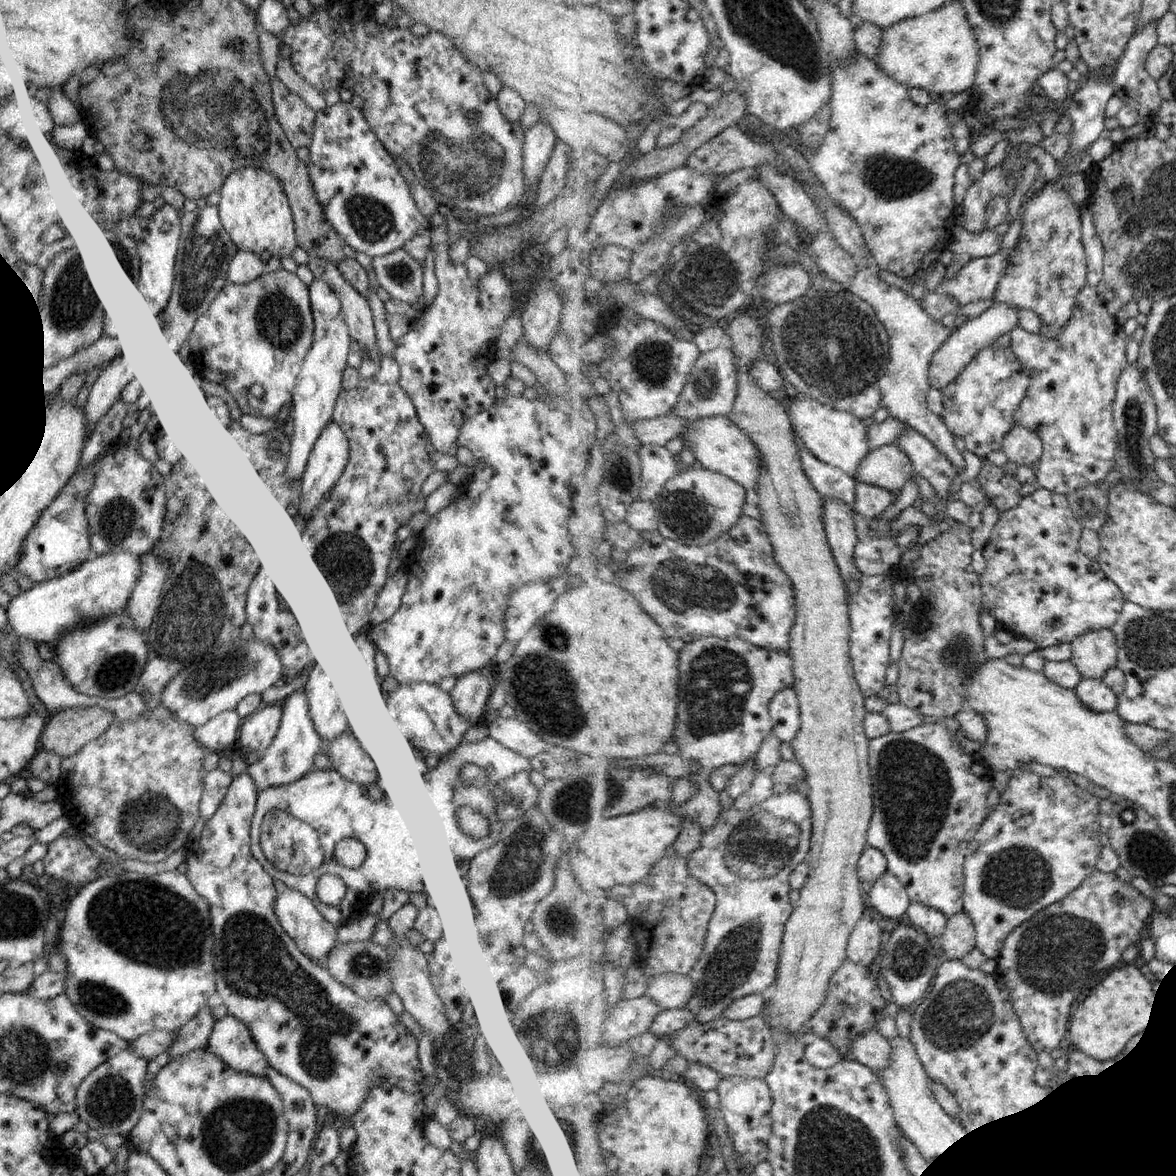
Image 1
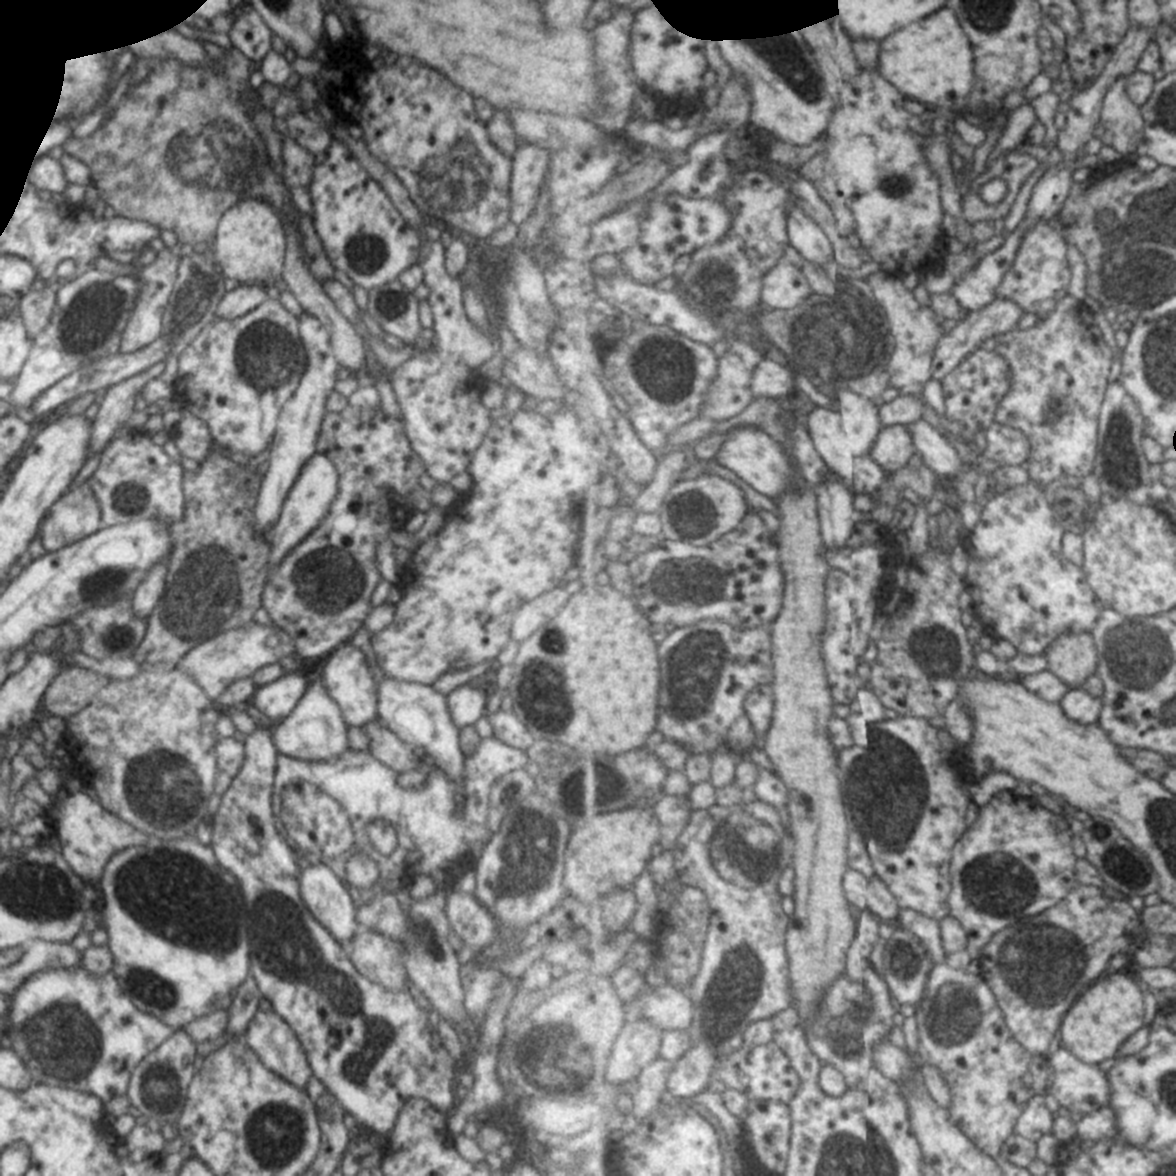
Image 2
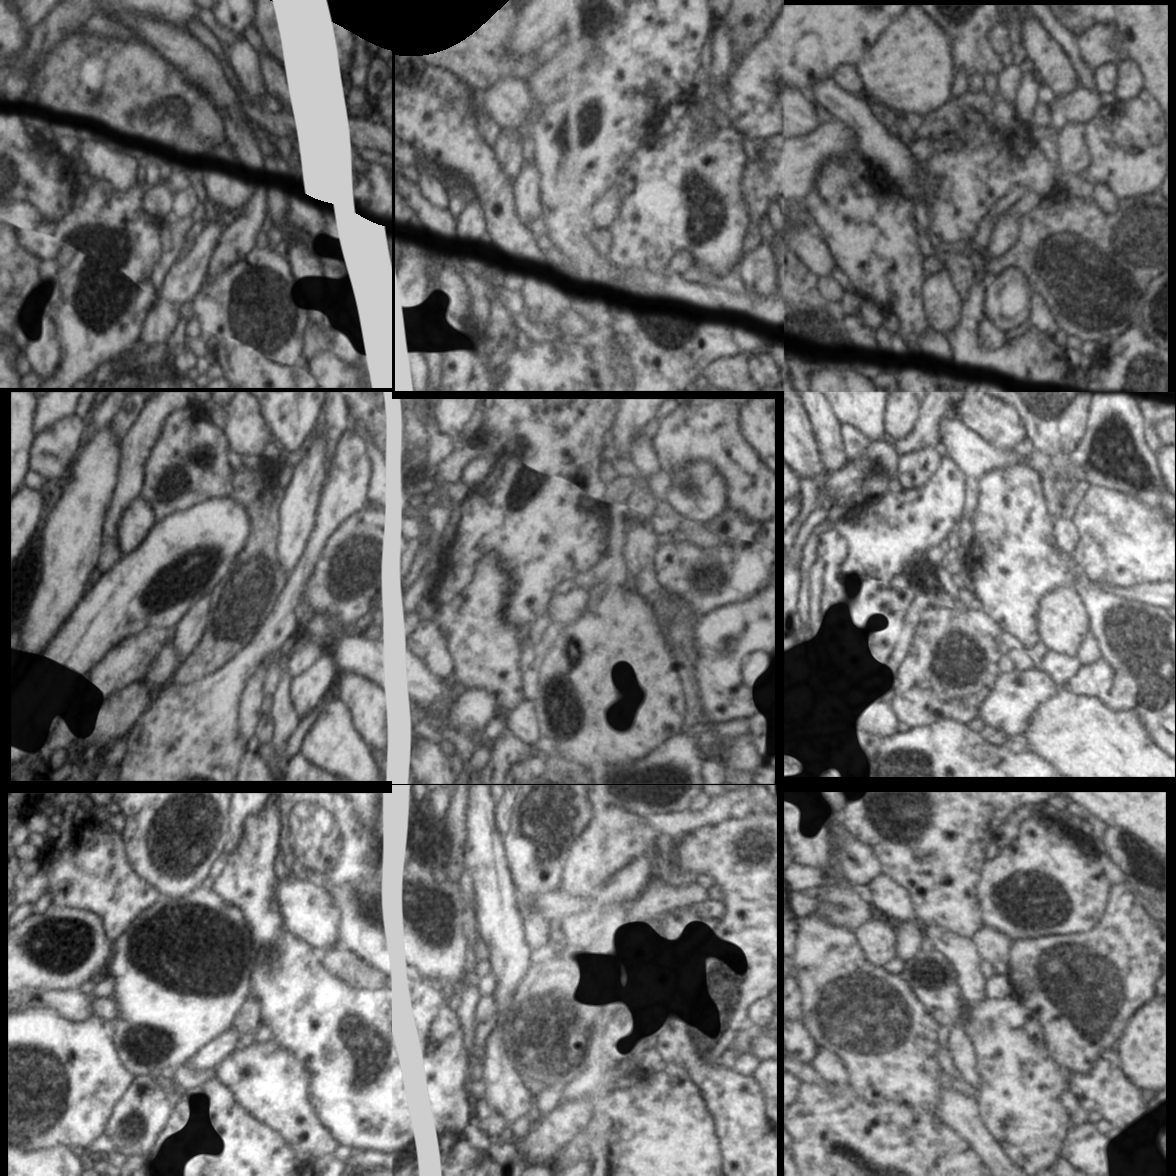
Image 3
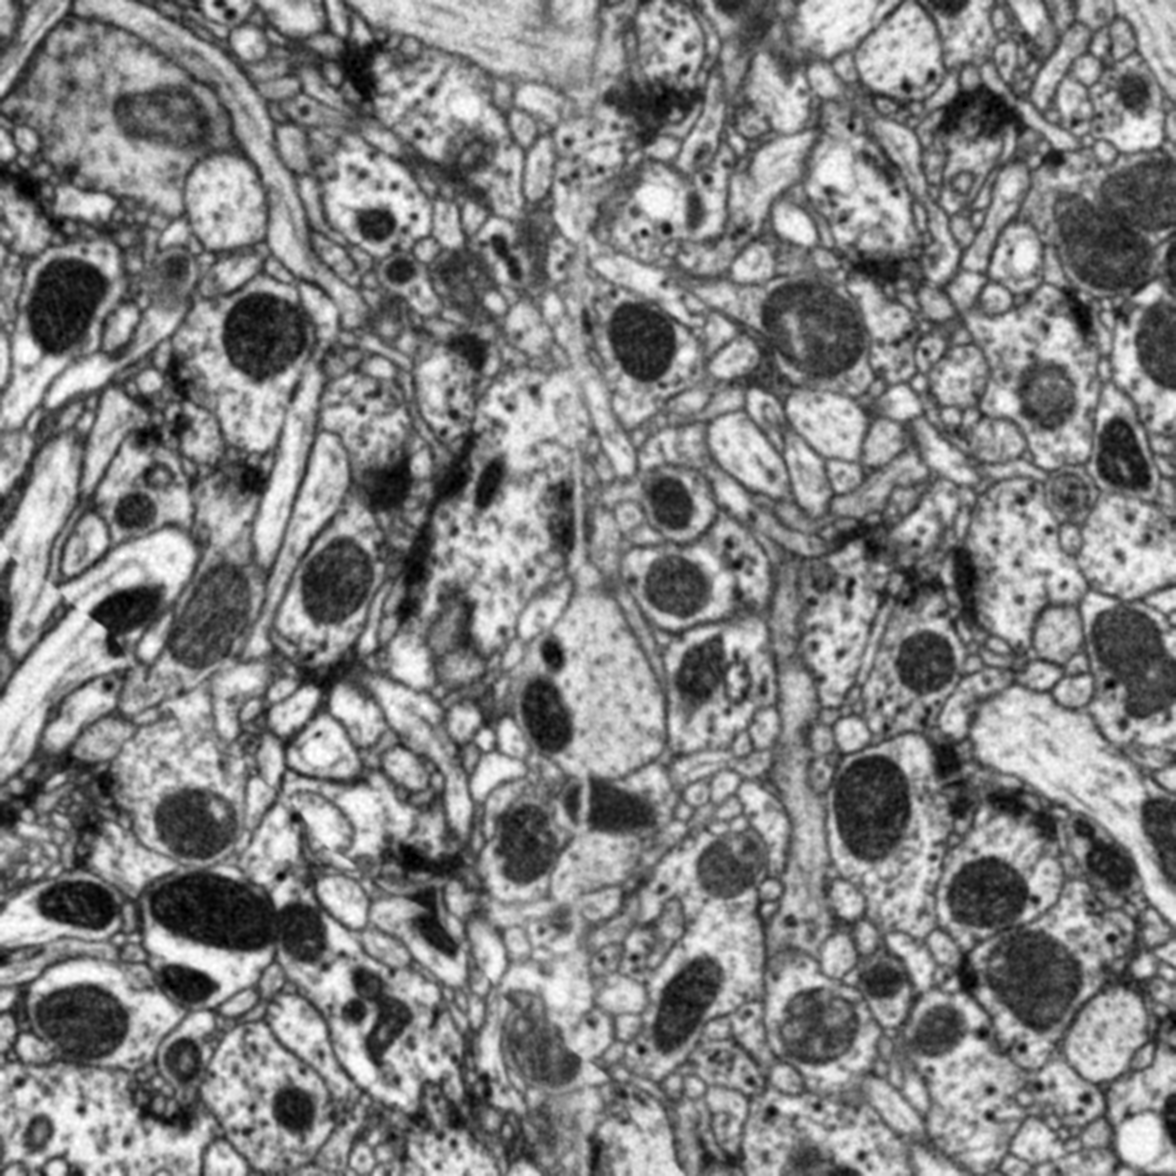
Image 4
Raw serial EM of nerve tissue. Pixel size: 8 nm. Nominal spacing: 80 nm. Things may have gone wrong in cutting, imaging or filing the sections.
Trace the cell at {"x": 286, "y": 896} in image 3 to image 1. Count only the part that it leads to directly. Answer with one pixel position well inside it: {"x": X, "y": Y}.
{"x": 313, "y": 935}

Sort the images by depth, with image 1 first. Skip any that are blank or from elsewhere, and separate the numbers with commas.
1, 2, 4, 3

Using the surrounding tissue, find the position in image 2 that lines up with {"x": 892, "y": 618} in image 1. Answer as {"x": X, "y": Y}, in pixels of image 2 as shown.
{"x": 874, "y": 604}

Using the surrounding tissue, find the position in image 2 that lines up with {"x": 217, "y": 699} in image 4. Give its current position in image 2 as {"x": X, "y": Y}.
{"x": 208, "y": 670}

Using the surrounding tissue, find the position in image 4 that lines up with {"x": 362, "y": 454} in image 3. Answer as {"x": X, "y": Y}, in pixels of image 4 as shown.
{"x": 341, "y": 459}

